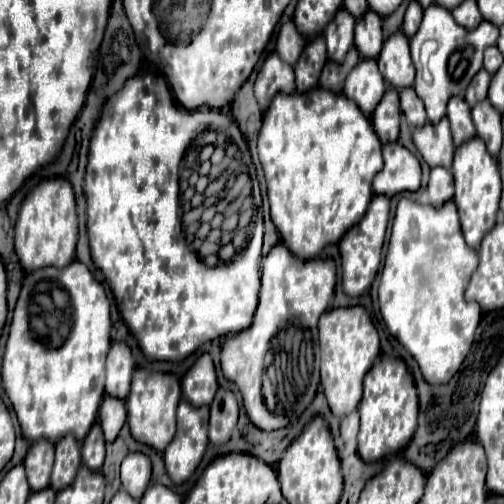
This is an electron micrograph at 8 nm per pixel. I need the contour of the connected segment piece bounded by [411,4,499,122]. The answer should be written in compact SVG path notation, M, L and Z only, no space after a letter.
M431 4L423 12L423 20L415 36L411 36L411 58L417 68L415 76L415 92L423 100L427 118L431 122L439 122L445 116L447 100L455 94L463 94L471 78L483 66L483 50L495 44L499 38L499 28L495 24L483 20L475 30L467 30L455 22L451 12L443 6Z

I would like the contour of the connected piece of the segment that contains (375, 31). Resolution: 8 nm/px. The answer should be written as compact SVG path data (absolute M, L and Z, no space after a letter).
M367 10L355 26L355 46L363 58L377 58L383 46L381 34L381 16L373 10Z

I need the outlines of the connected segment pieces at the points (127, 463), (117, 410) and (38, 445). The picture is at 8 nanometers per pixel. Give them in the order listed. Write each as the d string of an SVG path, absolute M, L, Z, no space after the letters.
M129 452L121 464L121 486L139 500L151 480L151 460L143 452Z
M103 396L101 408L99 408L99 424L103 428L105 440L111 442L117 438L123 422L127 418L127 410L125 410L125 402L119 400L117 396Z
M37 440L29 448L23 460L23 466L27 470L27 480L33 492L49 486L51 468L53 468L53 452L55 452L55 446L47 444L47 440Z

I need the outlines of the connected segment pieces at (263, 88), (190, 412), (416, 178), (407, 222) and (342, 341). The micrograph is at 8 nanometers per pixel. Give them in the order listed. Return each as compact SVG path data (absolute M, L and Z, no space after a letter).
M277 52L269 54L263 62L257 80L255 80L255 98L263 110L271 104L277 92L295 92L295 74L293 66L283 62Z
M181 400L177 408L177 432L163 450L165 466L175 484L185 482L197 468L207 446L209 408L195 408Z
M399 142L383 146L385 166L373 180L373 192L393 196L403 190L417 190L421 184L419 160Z
M399 200L379 280L379 306L391 334L419 362L429 384L449 382L473 344L481 308L463 300L463 292L477 262L477 252L465 244L453 200L441 208Z
M363 306L327 310L319 320L321 384L335 416L345 416L357 408L363 394L363 376L379 356L379 334Z

